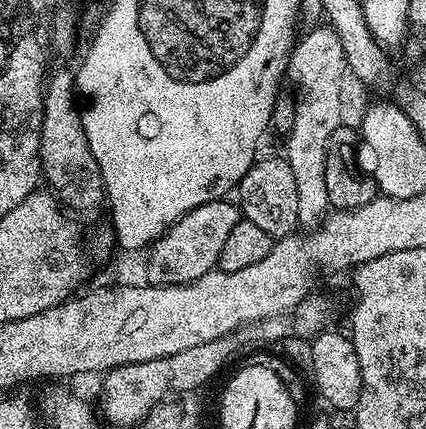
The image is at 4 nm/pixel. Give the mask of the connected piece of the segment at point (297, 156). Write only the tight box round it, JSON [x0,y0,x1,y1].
[285,24,349,228]

